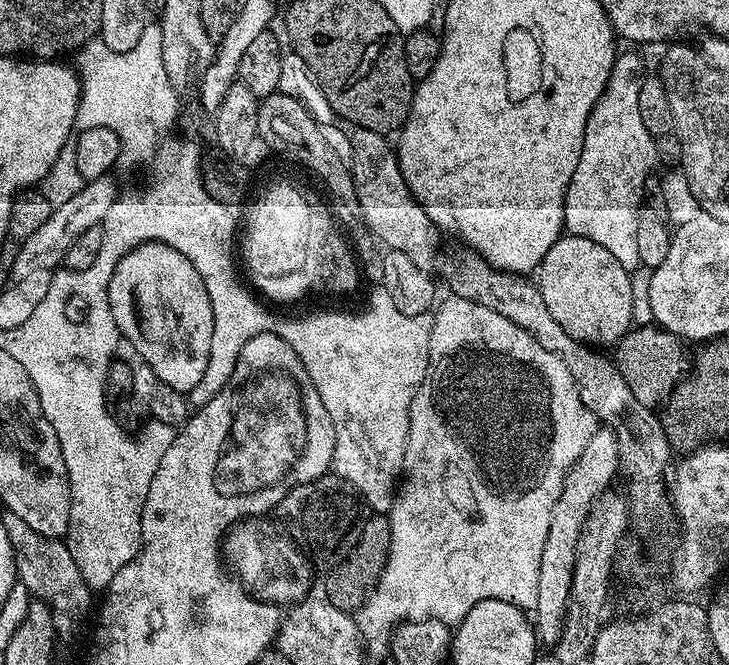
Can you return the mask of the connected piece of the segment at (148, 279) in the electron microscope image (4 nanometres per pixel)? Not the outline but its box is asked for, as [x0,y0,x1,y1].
[108,242,214,394]

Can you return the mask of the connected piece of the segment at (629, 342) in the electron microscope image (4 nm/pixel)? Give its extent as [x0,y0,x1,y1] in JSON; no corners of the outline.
[614,327,685,410]

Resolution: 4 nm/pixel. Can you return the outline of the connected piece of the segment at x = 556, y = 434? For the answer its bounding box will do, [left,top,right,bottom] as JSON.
[362,298,598,637]

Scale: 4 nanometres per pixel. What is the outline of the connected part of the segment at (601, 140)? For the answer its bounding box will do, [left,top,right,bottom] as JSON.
[564,51,658,274]

